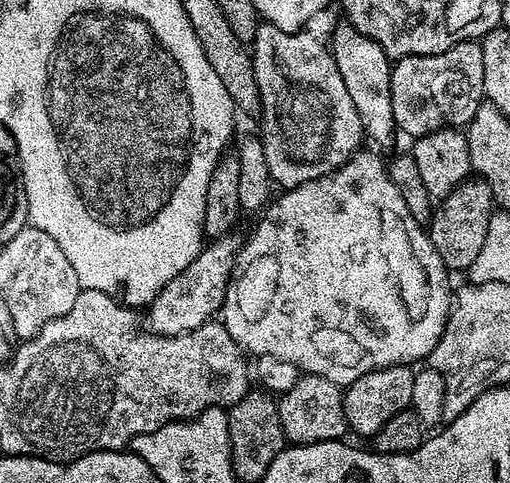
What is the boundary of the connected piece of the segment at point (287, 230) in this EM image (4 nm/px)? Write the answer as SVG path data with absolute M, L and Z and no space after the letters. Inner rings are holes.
M361 148L350 154L345 162L330 174L305 182L293 190L285 190L277 199L274 197L268 203L267 209L261 215L266 214L262 216L261 223L254 228L249 243L245 242L237 251L236 266L233 267L232 275L232 282L237 286L237 308L231 300L225 302L219 312L226 330L243 351L253 356L266 354L279 356L279 360L291 360L306 375L317 374L337 383L341 388L349 386L359 380L359 376L369 374L372 370L382 370L388 366L407 366L417 364L420 358L421 361L428 359L429 353L445 332L455 301L454 291L449 291L450 271L441 259L440 252L434 248L426 227L417 222L415 216L411 216L399 188L392 182L386 163L381 163L379 155L365 149ZM408 258L413 261L413 266L405 263Z

